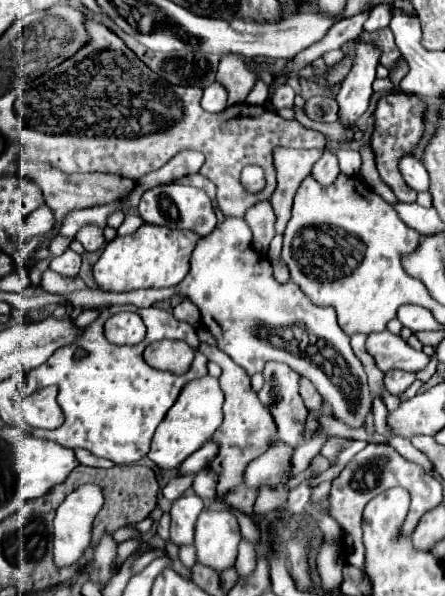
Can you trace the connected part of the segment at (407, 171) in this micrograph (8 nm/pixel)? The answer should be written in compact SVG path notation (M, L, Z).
M405 154L405 156L399 160L399 170L401 170L405 182L407 182L415 192L429 190L429 174L427 174L425 166L423 166L413 154Z

